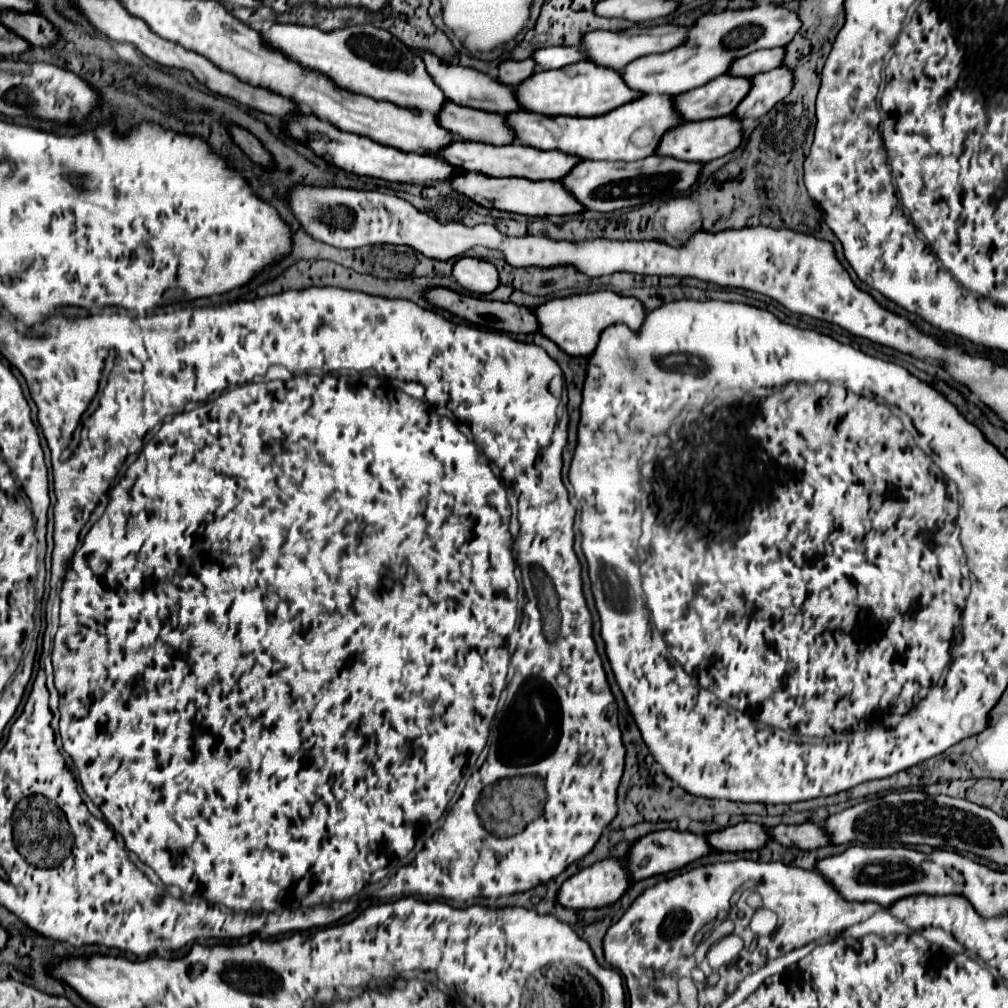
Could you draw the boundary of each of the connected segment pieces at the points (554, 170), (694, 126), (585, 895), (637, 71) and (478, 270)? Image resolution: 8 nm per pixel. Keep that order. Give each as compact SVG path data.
M458 142L446 146L442 152L438 152L440 158L450 162L456 168L462 168L466 172L480 172L486 176L496 176L496 178L528 178L528 180L562 180L574 164L580 164L582 158L574 154L566 154L560 150L538 150L520 142L508 144L508 146L492 146L492 144L480 144L480 142Z
M734 114L722 116L722 118L712 118L712 120L706 120L706 122L684 122L682 126L670 130L662 138L656 154L674 156L674 158L684 160L684 162L702 162L702 164L706 164L710 160L722 158L728 152L734 152L742 142L742 134L744 134L742 124Z
M608 858L608 860L596 862L594 866L584 868L584 870L580 870L578 874L570 876L570 878L560 886L560 890L556 892L556 900L558 900L560 906L572 908L572 910L604 908L604 906L608 906L608 904L614 904L614 902L630 888L630 884L632 884L632 882L630 882L626 864L624 864L622 860Z
M688 44L672 48L670 52L664 54L654 54L654 56L644 56L642 60L634 60L630 62L622 76L626 80L626 84L632 90L640 90L644 94L670 94L670 96L678 96L682 92L694 90L706 82L710 82L712 78L726 74L726 68L730 68L730 64L734 62L734 56L726 56L726 52L718 52L718 50L704 50L704 48L690 48Z
M470 256L456 260L452 274L464 290L476 292L476 294L490 294L500 284L498 270L490 262L476 260Z

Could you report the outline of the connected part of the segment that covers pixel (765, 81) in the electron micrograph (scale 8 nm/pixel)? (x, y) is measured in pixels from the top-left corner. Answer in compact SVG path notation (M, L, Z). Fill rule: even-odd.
M778 66L770 72L762 72L752 78L752 88L748 96L738 104L736 116L764 116L770 112L780 100L784 100L794 88L794 74L786 66Z

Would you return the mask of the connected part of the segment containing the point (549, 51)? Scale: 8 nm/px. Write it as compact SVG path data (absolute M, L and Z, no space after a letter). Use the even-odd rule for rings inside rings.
M550 46L550 48L540 48L532 56L538 64L538 70L558 70L566 64L574 64L586 58L582 48L562 48L562 46Z

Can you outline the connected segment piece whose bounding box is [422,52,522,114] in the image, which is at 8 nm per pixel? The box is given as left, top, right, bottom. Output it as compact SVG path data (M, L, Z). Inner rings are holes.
M422 52L422 58L426 62L428 72L432 74L432 78L436 80L436 84L444 90L444 94L462 106L470 106L470 108L478 108L478 110L488 110L488 112L500 112L500 114L510 114L510 112L518 112L522 110L522 106L516 100L516 92L514 88L506 88L506 84L500 84L496 78L482 74L474 68L462 68L462 66L452 66L452 64L444 64L440 58L436 58L430 52Z

